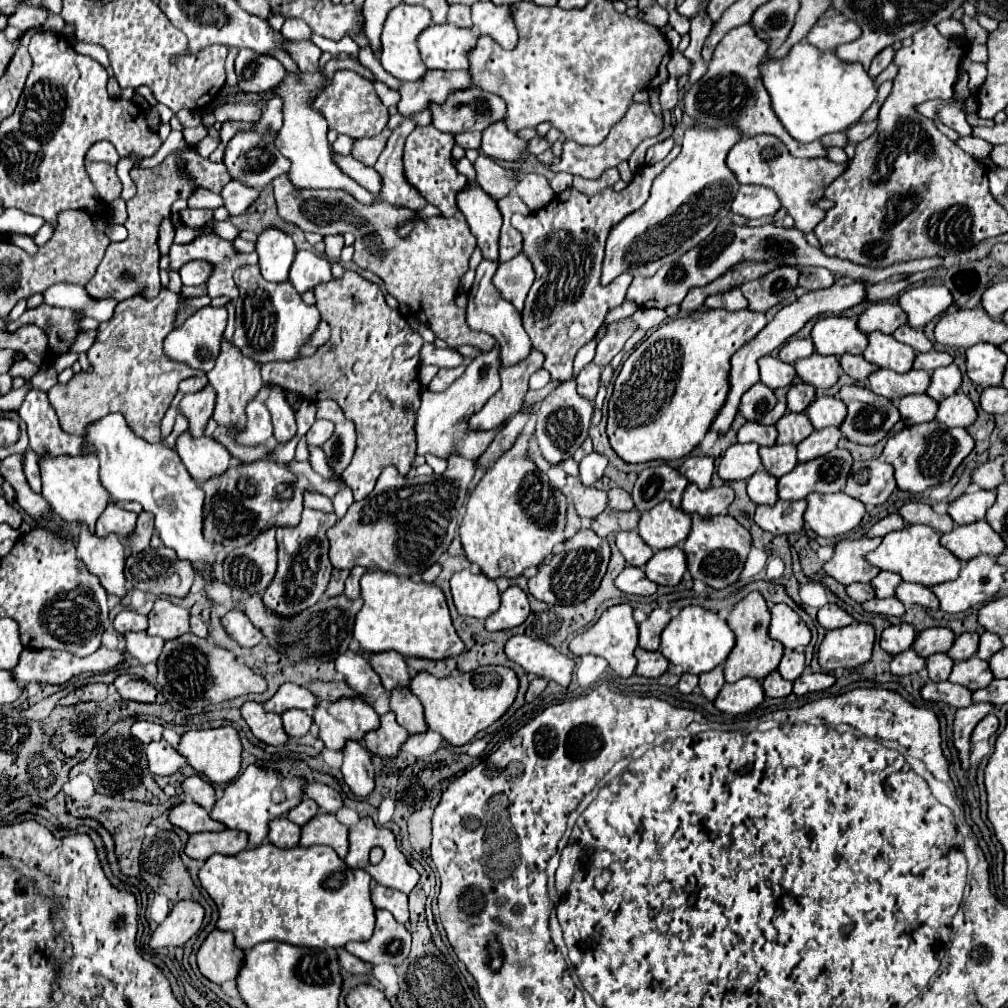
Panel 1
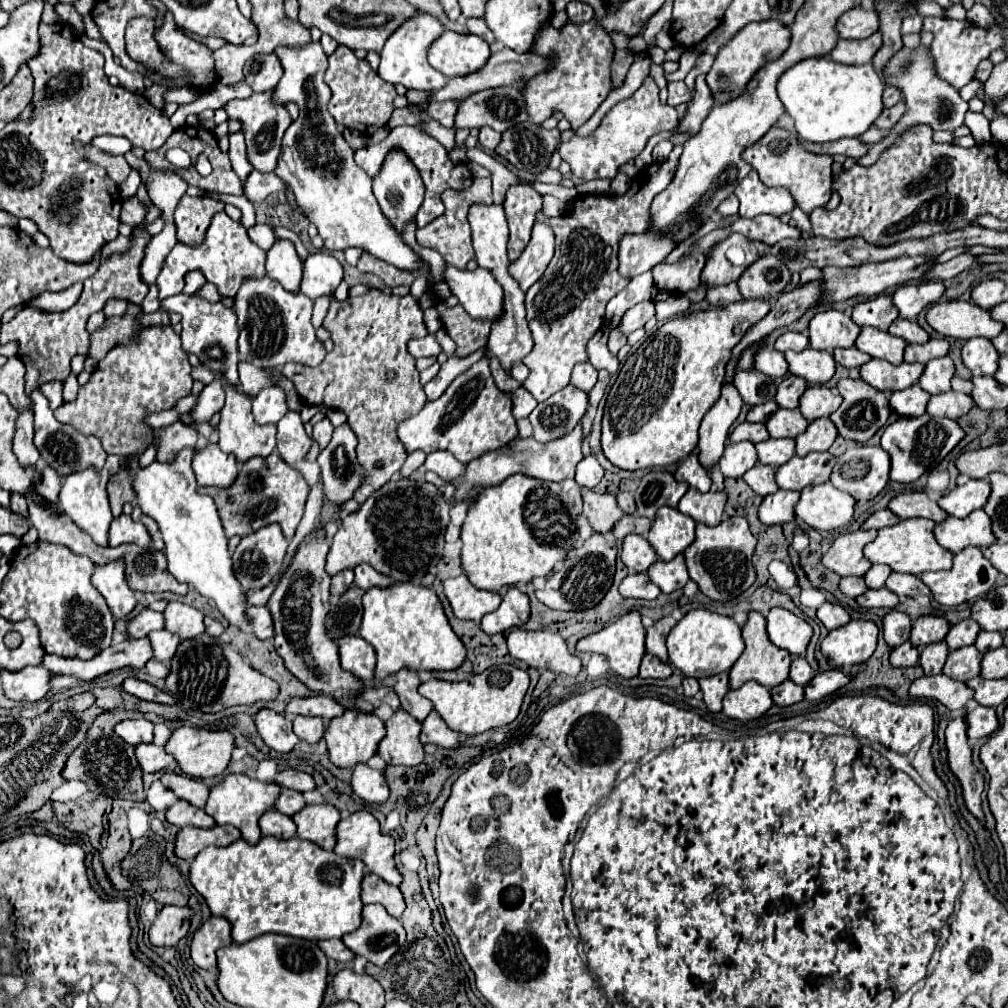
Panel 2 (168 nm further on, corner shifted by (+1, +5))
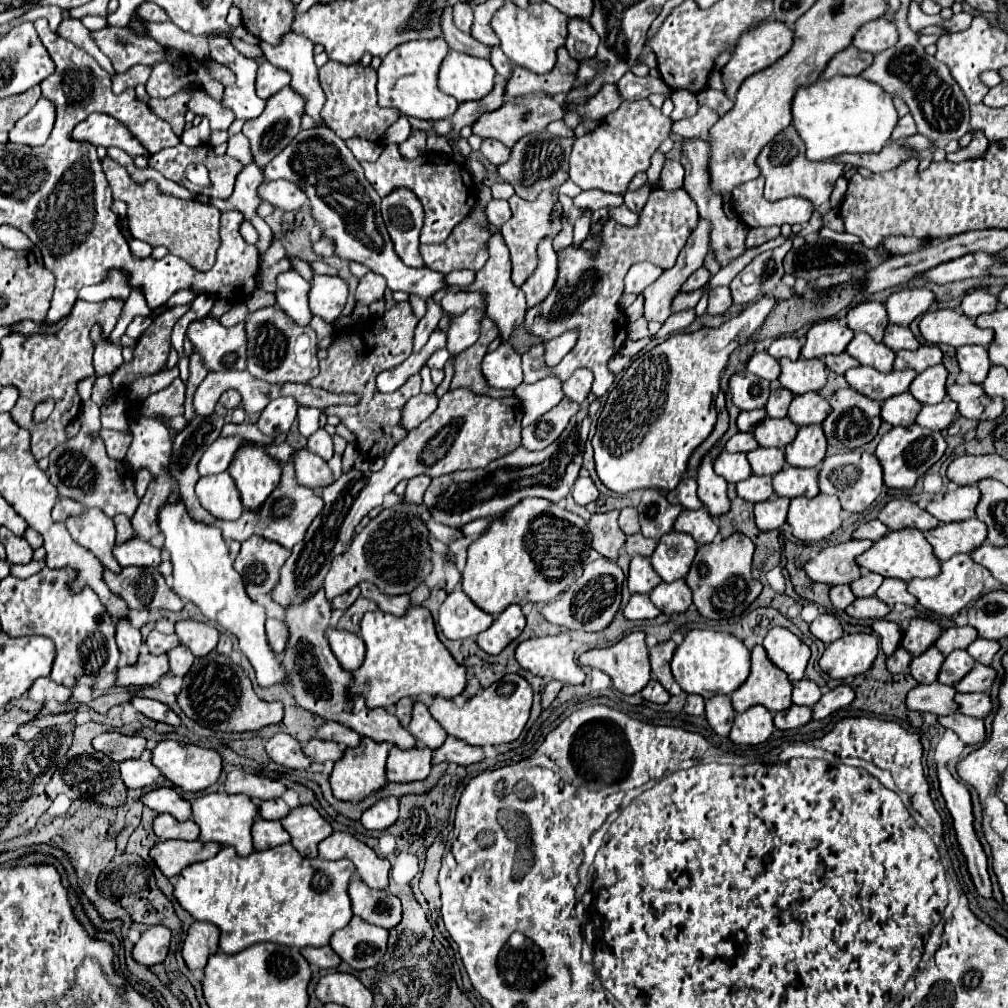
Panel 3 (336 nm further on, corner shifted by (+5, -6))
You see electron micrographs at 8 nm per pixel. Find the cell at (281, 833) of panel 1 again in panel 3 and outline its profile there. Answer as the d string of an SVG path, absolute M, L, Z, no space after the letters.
M261 818L255 820L255 824L251 828L251 836L253 836L255 850L267 850L267 848L289 842L289 834L281 826L281 822L269 822L269 820L261 820Z

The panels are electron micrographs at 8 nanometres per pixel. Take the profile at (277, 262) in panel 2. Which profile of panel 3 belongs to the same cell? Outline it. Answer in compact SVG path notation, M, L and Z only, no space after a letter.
M295 270L277 276L277 306L299 326L307 326L313 318L313 312L307 306L309 290L309 282L303 280Z

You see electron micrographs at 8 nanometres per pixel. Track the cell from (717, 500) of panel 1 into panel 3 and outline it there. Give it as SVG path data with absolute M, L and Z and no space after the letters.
M699 508L699 510L683 510L675 520L673 530L693 536L697 544L711 544L715 534L719 532L719 526L705 508Z

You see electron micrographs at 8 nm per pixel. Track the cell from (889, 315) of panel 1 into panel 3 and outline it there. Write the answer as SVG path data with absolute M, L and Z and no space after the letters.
M861 302L847 312L847 326L853 332L867 332L877 342L883 340L887 324L887 310L879 302Z

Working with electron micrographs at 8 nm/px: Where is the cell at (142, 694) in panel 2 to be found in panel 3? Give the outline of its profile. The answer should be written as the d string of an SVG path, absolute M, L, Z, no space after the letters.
M135 696L131 700L131 704L137 708L137 712L141 712L143 716L147 716L147 718L151 718L155 722L165 722L165 724L171 724L171 726L179 726L181 724L179 716L169 706L165 706L163 702Z

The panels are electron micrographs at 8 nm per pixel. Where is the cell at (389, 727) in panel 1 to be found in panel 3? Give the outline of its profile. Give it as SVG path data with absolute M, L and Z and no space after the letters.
M391 748L387 760L387 780L389 782L417 782L425 780L431 774L431 750L429 748L413 748L399 750Z

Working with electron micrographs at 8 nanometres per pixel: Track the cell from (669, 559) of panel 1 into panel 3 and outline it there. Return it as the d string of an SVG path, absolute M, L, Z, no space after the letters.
M675 580L671 584L661 582L649 594L651 602L667 616L683 614L691 606L691 590L687 588L685 580Z

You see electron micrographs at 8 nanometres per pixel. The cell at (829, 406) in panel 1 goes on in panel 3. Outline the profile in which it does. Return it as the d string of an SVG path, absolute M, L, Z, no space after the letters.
M805 392L793 398L787 416L797 426L807 426L807 424L821 424L829 412L831 406L823 396L819 396L817 392Z

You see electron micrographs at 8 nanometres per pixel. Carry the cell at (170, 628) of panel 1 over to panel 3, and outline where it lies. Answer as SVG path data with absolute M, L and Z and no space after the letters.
M183 620L175 624L175 634L181 638L183 646L191 648L195 656L211 654L211 650L215 650L219 642L217 628L203 622L195 622L195 620Z

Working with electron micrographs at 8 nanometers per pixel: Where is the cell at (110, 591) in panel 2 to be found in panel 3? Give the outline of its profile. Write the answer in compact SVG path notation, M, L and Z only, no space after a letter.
M123 618L117 622L117 644L121 654L125 654L127 664L135 664L139 658L139 648L141 648L141 632L133 628L131 620Z

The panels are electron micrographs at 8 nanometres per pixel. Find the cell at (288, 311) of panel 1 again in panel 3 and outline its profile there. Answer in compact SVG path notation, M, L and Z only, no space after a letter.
M261 308L247 318L247 370L265 382L309 384L319 374L317 336L311 326L297 326L281 308Z

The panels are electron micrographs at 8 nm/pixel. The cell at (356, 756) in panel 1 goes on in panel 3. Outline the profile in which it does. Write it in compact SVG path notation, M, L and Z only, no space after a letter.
M389 796L371 806L369 810L365 810L365 814L361 816L361 824L367 830L387 830L397 822L397 818L399 818L399 800Z

